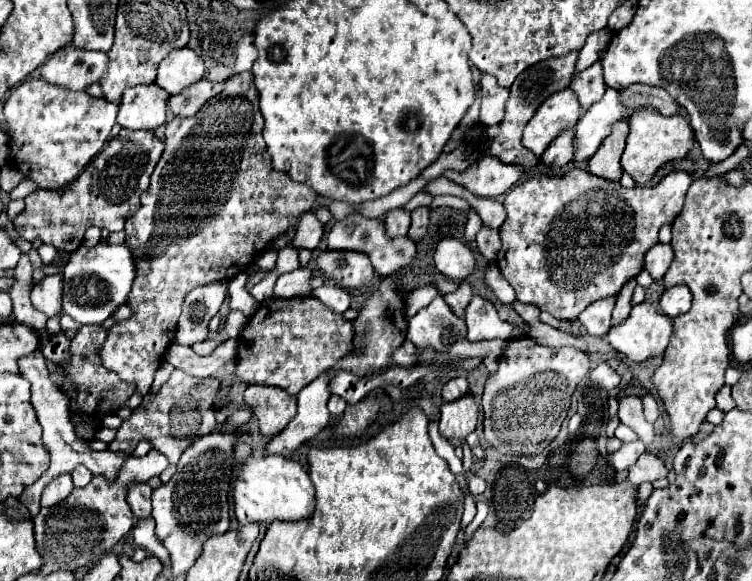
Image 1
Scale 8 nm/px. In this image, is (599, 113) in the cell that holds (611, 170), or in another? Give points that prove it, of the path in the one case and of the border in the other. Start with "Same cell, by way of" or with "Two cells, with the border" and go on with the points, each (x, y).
Two cells, with the border (587, 161), (600, 148), (604, 139), (610, 136), (612, 127), (620, 121), (627, 120)

